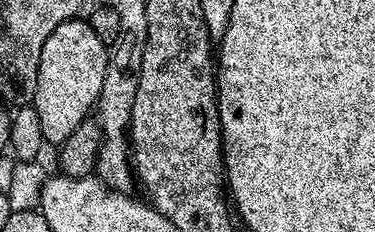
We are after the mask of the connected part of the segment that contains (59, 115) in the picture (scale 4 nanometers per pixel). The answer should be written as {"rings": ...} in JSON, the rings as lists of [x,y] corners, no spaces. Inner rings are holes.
{"rings":[[[86,19],[64,21],[57,25],[44,41],[41,50],[39,73],[36,80],[36,91],[32,102],[32,115],[36,120],[36,131],[43,135],[53,145],[61,145],[65,139],[72,137],[76,125],[80,121],[91,118],[100,93],[104,89],[106,66],[110,63],[108,45],[96,37],[96,29]]]}

